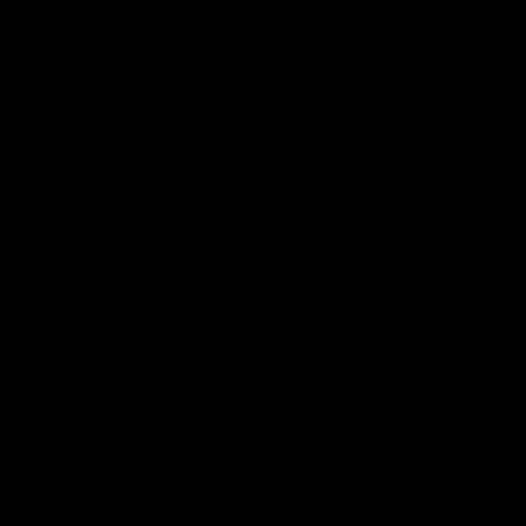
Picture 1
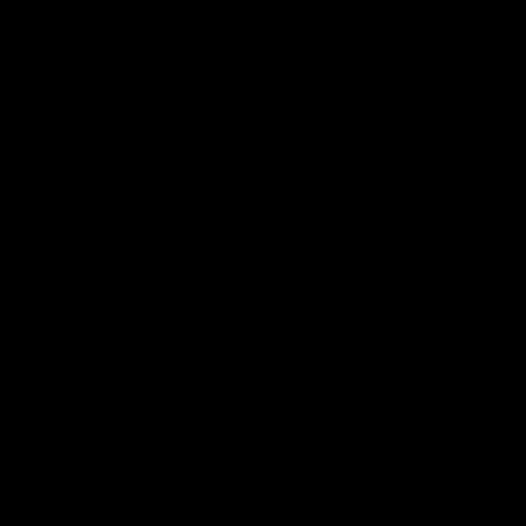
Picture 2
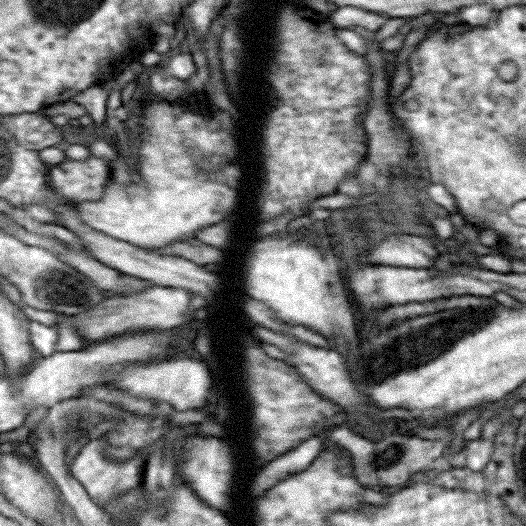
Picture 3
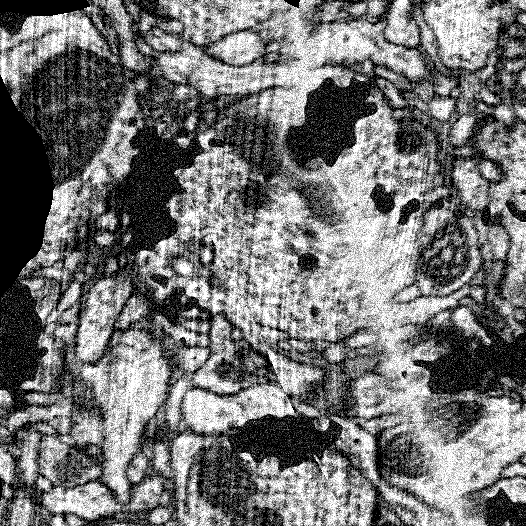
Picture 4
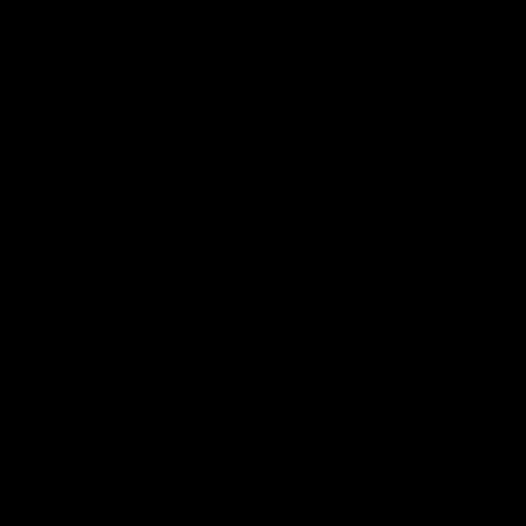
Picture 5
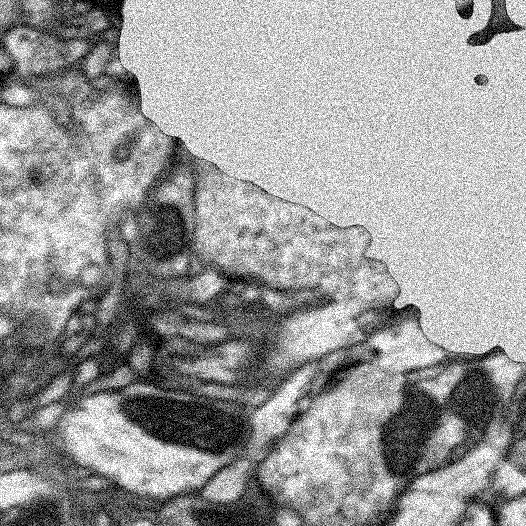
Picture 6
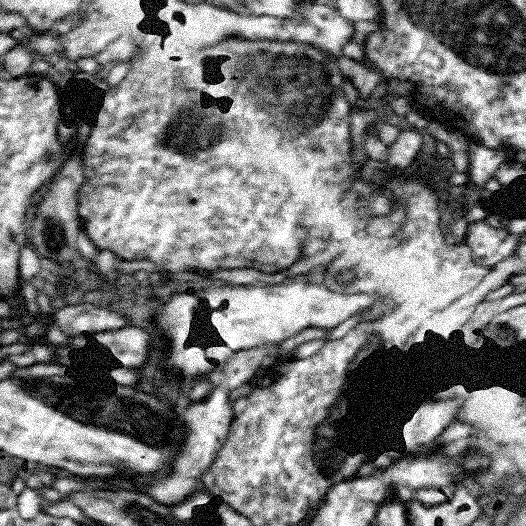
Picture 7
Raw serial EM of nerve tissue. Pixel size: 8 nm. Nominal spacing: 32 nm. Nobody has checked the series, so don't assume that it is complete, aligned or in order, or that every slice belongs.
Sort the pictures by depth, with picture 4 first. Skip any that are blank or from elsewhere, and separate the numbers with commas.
4, 6, 7, 3

